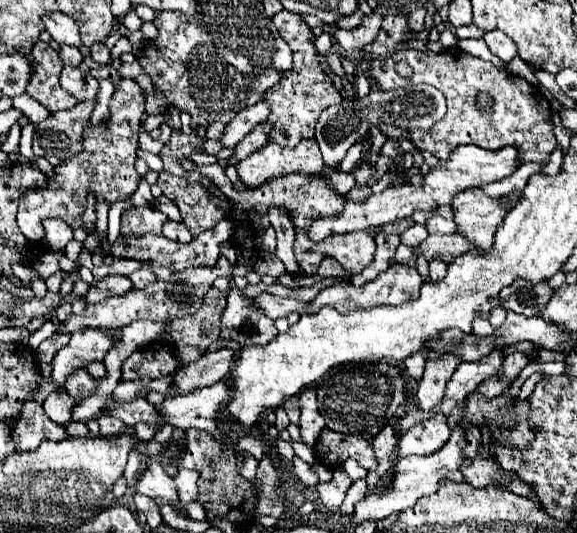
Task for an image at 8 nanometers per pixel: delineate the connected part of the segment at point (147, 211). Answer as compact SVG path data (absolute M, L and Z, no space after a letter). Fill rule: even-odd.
M152 204L140 208L128 208L122 212L122 240L126 242L124 234L136 234L136 236L144 236L148 232L162 234L162 224L166 220L168 216Z

